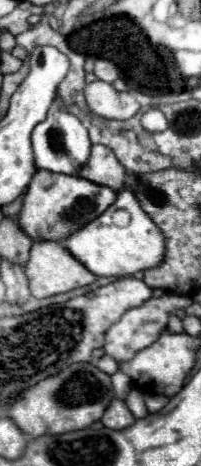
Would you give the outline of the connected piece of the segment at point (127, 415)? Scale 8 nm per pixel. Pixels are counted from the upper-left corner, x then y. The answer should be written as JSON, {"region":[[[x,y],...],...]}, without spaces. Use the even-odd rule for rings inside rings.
{"region":[[[113,398],[113,402],[109,404],[109,408],[105,410],[101,422],[107,426],[107,428],[113,428],[113,430],[123,430],[127,426],[131,426],[135,422],[135,416],[131,414],[131,410],[127,408],[127,404],[119,398]]]}

